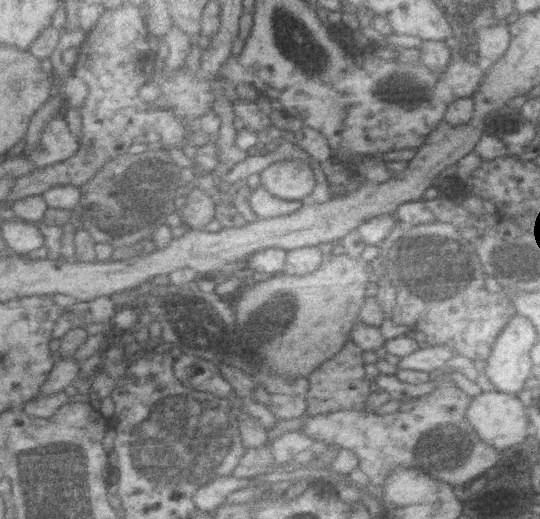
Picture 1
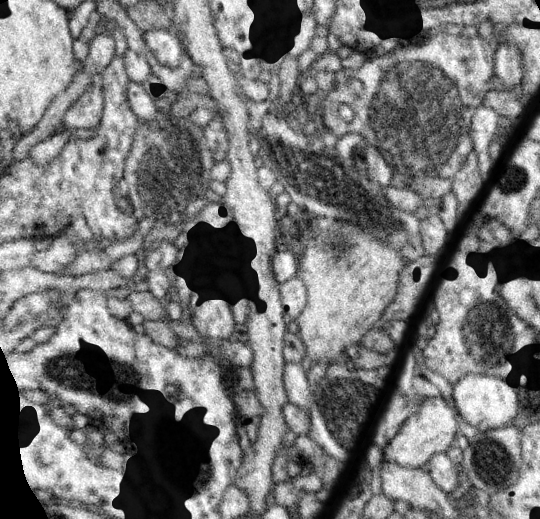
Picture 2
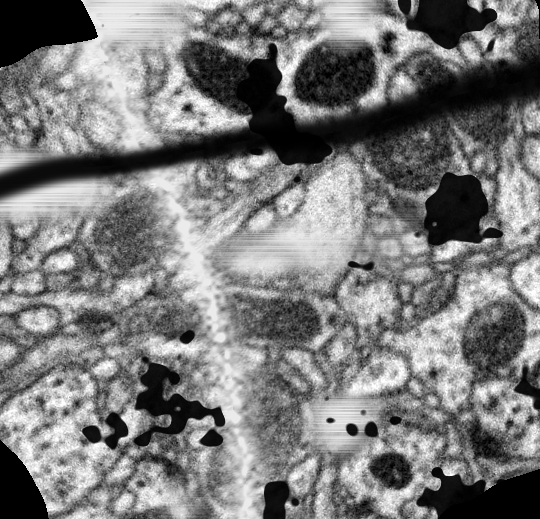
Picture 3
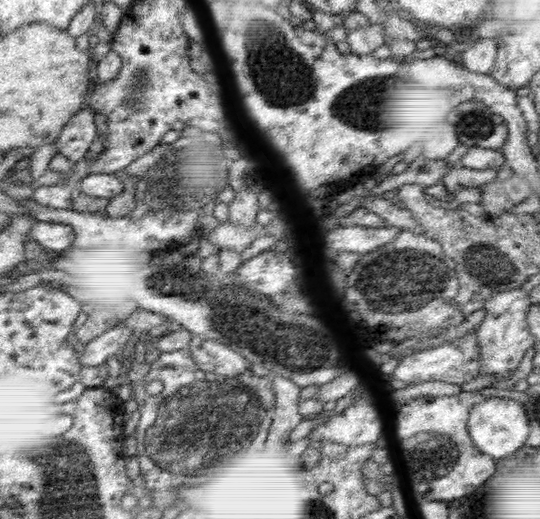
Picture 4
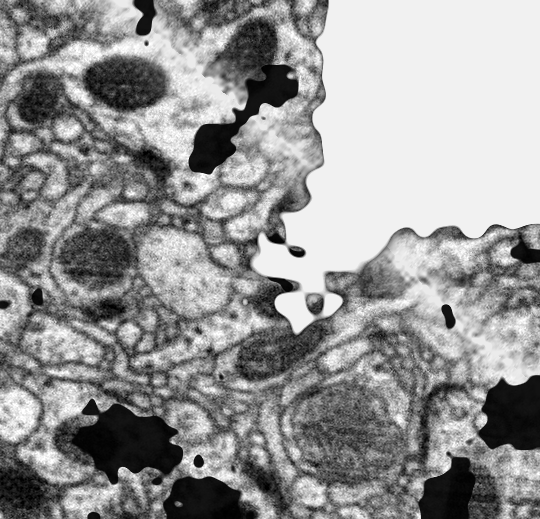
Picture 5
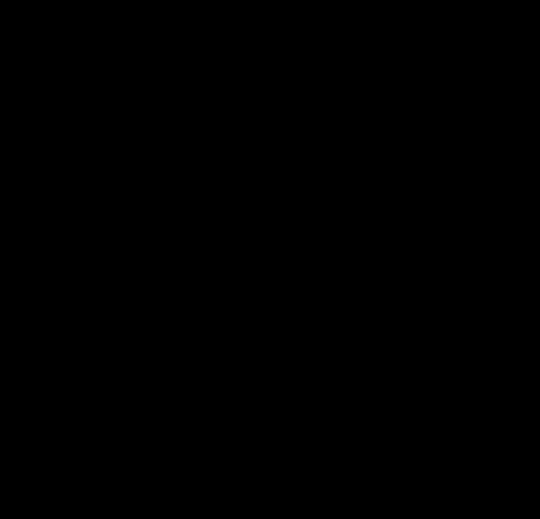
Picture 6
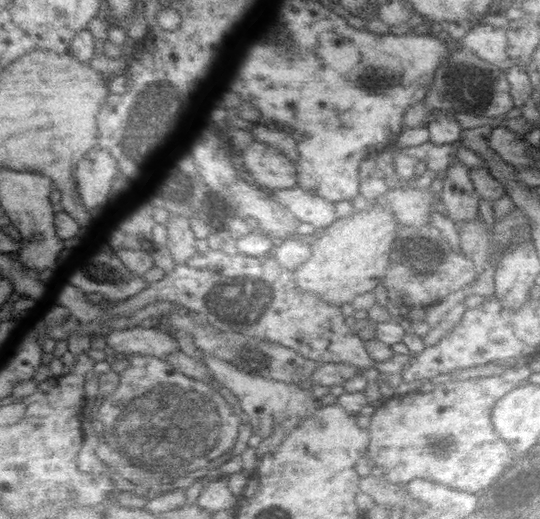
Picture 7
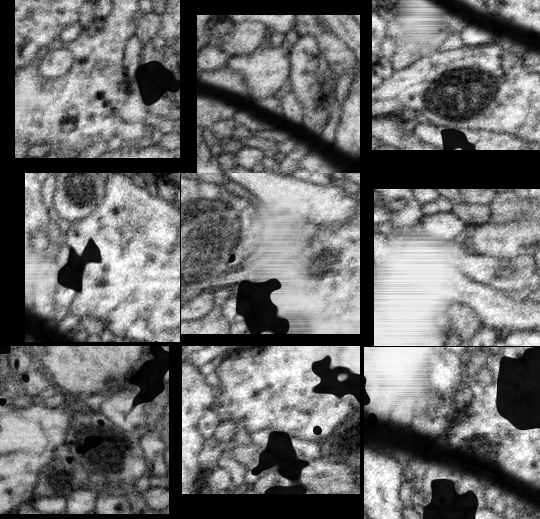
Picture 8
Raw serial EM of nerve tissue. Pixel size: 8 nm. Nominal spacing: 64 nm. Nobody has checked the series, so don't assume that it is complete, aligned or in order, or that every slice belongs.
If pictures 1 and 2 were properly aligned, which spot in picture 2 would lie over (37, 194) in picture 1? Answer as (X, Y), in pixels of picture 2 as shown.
(125, 74)

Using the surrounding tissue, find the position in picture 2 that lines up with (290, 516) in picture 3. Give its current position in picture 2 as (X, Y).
(505, 94)

